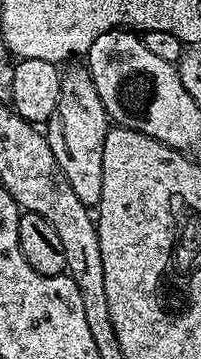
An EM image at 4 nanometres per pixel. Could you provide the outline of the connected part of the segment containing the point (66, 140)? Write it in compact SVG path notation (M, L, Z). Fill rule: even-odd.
M65 68L60 78L56 113L46 122L46 136L50 143L50 151L54 151L54 159L58 159L58 167L62 167L62 175L66 175L74 195L78 195L78 199L82 199L82 203L89 207L99 206L102 199L102 147L106 143L109 128L108 112L98 96L98 87L94 87L94 79L89 75L87 68Z

